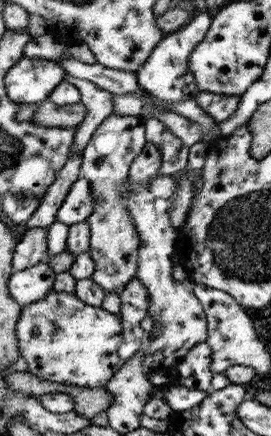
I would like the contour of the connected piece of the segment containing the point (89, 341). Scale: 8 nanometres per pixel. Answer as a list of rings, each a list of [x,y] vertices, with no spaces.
[[[50,290],[40,301],[25,305],[18,334],[27,371],[46,381],[101,388],[122,366],[119,355],[124,325],[119,315],[91,306],[74,293]]]

